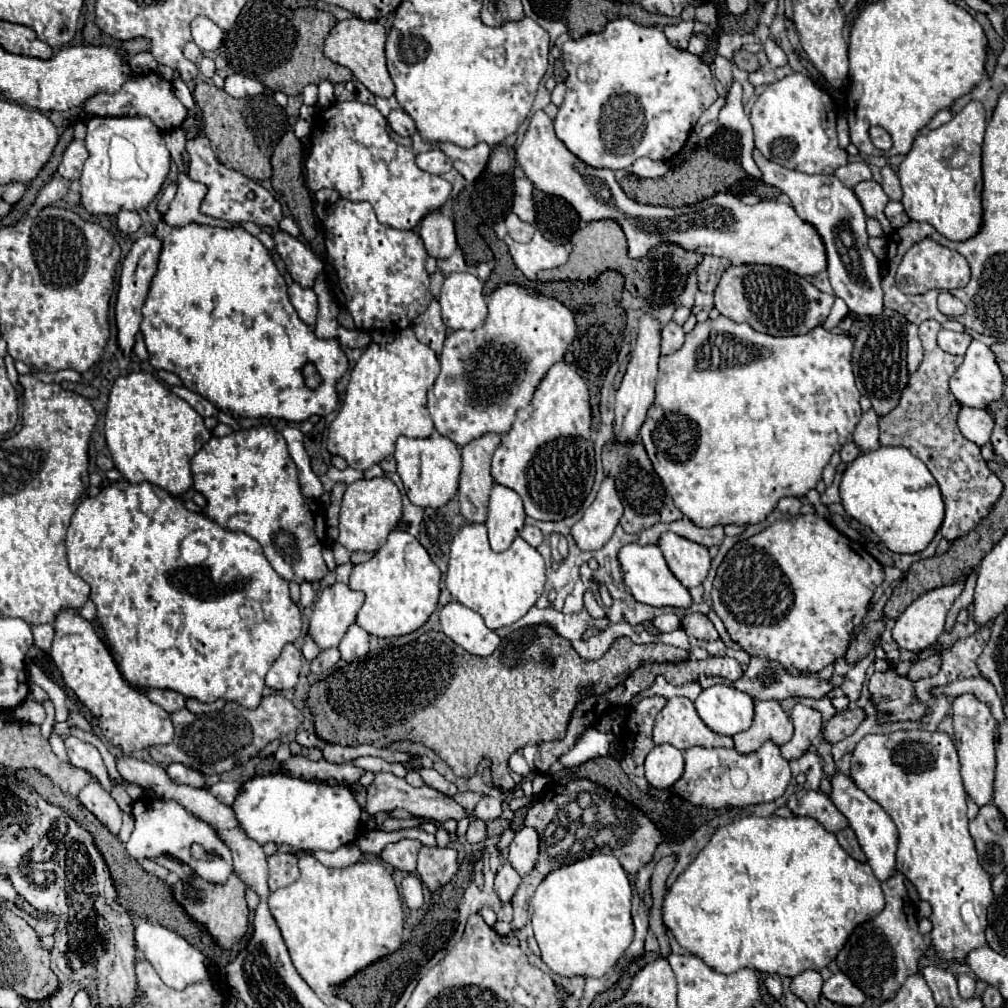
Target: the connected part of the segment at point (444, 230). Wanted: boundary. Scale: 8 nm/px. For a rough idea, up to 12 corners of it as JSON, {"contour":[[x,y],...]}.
{"contour":[[440,211],[420,223],[420,237],[434,259],[456,251],[454,223]]}

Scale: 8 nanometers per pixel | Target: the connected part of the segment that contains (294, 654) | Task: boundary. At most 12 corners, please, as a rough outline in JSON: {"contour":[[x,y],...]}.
{"contour":[[288,643],[266,673],[270,689],[294,689],[302,653]]}

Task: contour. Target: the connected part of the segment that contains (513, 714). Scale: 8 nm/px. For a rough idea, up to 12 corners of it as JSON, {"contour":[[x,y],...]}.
{"contour":[[546,625],[468,655],[442,631],[314,683],[318,737],[422,743],[458,777],[562,739],[584,693],[688,653]]}

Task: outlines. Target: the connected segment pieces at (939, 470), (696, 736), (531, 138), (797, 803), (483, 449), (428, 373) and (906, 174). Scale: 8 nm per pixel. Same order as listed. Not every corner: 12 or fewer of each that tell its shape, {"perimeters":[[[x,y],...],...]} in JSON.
{"perimeters":[[[940,323],[898,407],[882,445],[906,447],[946,503],[954,541],[990,513],[1002,481],[956,425],[948,381],[962,363],[938,347]],[[674,697],[658,713],[654,743],[732,747],[710,731],[694,703]],[[536,111],[516,161],[584,221],[616,219],[628,255],[670,241],[800,277],[826,247],[792,205],[730,193],[686,207],[626,197]],[[824,793],[792,795],[788,807],[796,815],[816,819],[838,833],[848,819]],[[500,435],[462,447],[460,513],[486,523]],[[412,329],[356,363],[328,451],[366,471],[430,437],[436,353]],[[984,107],[920,133],[902,205],[950,241],[982,227]]]}

